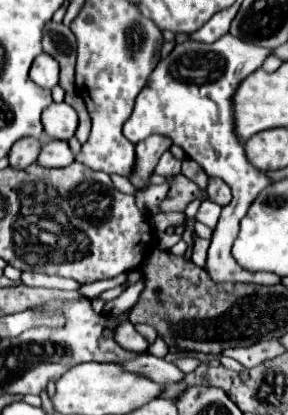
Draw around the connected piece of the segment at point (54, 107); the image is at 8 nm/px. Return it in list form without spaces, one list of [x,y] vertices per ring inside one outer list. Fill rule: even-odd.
[[[52,102],[44,112],[42,112],[42,126],[44,132],[50,138],[56,140],[68,140],[74,136],[76,126],[78,126],[78,116],[76,110],[72,106],[68,106],[66,102]]]

